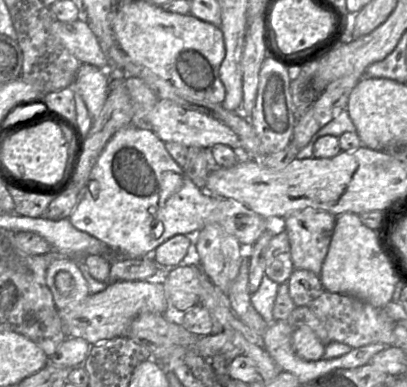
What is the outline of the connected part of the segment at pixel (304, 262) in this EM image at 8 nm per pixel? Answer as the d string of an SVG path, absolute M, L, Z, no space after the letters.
M305 208L283 220L294 268L320 275L337 217L325 210Z

